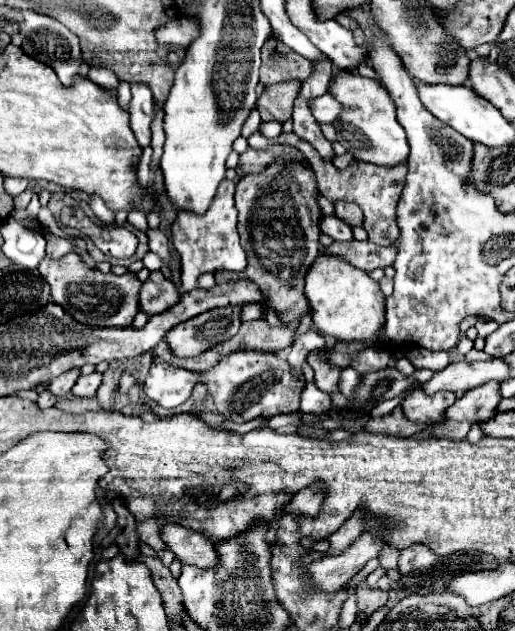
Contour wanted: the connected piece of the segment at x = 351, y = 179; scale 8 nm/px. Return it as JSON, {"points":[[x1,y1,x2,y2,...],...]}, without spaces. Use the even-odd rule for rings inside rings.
{"points":[[256,131,248,138,250,147,256,150,267,150,274,144,284,144,298,148,306,160,314,160,314,164,310,164,316,172,316,184,318,190,324,198,328,198,330,202,338,202,336,204,336,216,340,220,344,220,350,226,362,226,362,212,364,212,364,230,370,236,370,242,378,244,378,246,390,246,396,242,400,228,396,224,396,204,400,200,402,188,404,188,404,180,406,180,406,164,398,164,394,168,384,168,384,166,374,166,368,162,360,162,360,160,352,160,352,164,346,170,338,170,332,160,334,154,328,158,322,158,306,140,302,140,298,134,294,132,284,132,276,138,270,140],[346,202,354,202,354,204,346,204]]}

